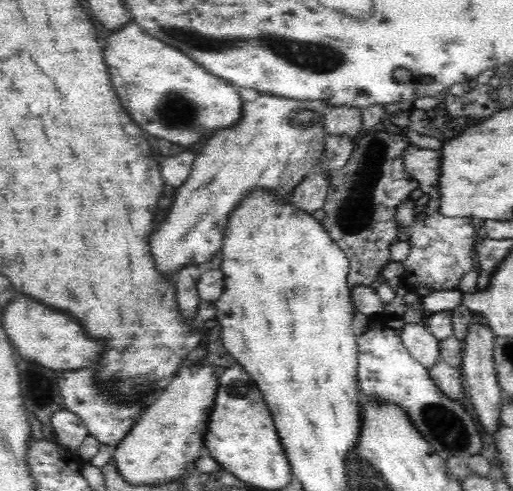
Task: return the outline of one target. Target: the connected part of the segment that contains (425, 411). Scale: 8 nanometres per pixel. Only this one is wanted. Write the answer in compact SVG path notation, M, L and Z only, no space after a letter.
M382 325L380 328L372 326L368 332L357 336L357 379L360 392L364 396L385 397L385 400L401 405L416 425L417 431L425 436L444 460L448 457L467 460L474 454L480 454L482 434L476 422L460 399L454 399L430 384L427 369L406 350L399 332L398 329Z

